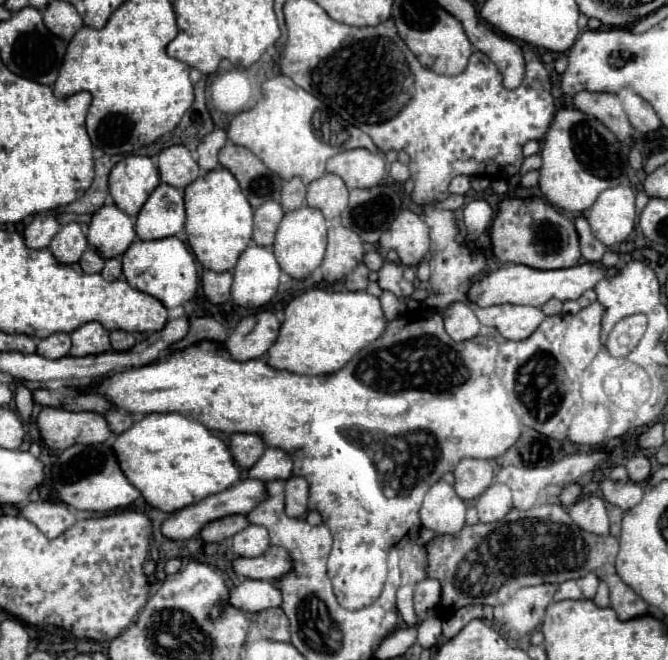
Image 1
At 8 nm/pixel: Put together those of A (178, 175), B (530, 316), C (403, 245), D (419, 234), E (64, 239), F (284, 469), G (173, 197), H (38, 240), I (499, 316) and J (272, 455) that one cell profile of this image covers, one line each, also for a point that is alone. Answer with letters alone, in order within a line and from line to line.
A
B I
C D
E
F J
G
H

